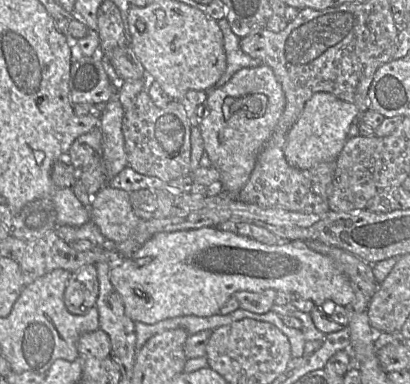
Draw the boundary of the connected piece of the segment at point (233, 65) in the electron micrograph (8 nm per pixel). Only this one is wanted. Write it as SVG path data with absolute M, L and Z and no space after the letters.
M226 18L217 21L223 34L224 49L226 53L226 69L215 84L216 88L224 86L235 72L242 68L257 67L262 64L258 59L244 53L240 47L240 38L233 33Z

